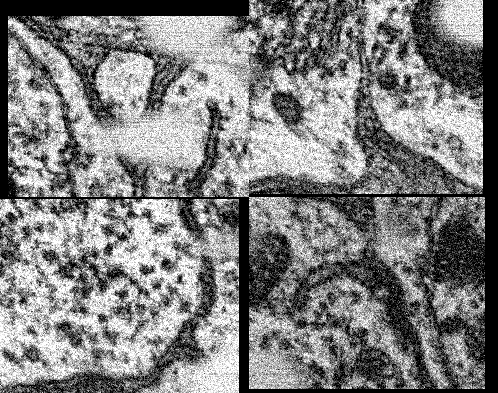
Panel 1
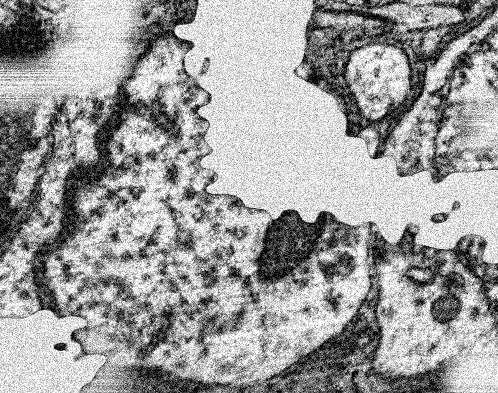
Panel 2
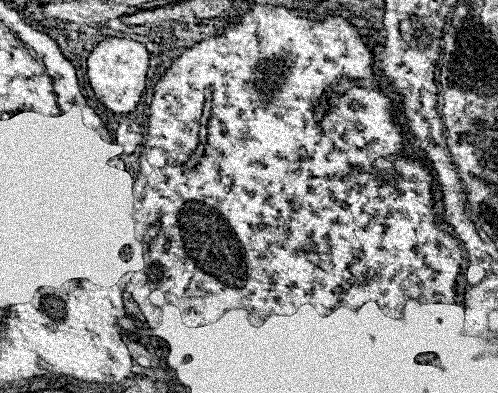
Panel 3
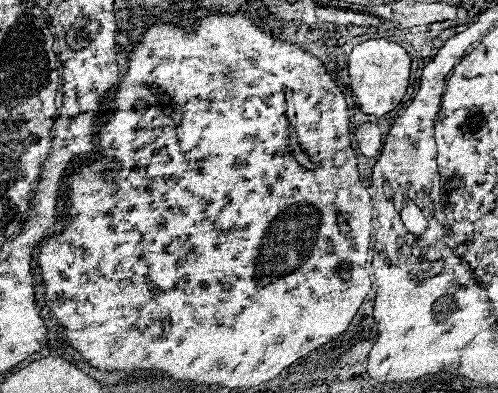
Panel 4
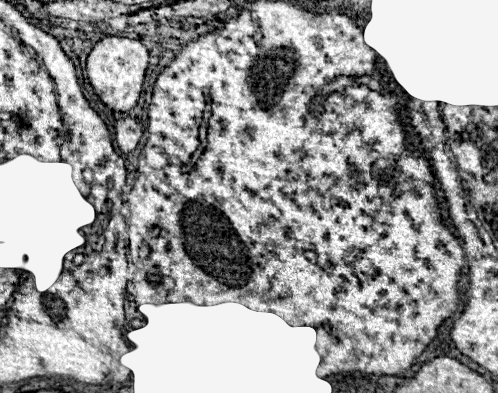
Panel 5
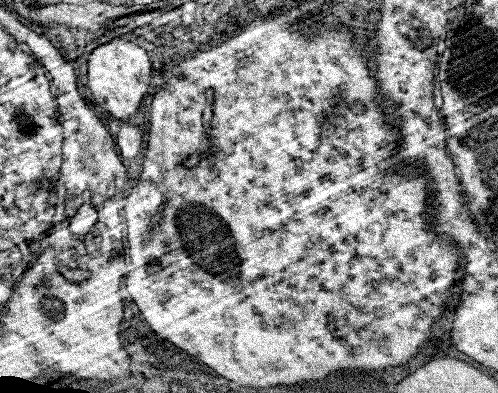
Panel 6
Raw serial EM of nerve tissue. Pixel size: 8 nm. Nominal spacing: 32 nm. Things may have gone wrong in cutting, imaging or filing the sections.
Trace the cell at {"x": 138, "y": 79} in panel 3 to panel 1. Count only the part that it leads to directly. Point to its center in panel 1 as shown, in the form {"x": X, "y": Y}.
{"x": 123, "y": 82}

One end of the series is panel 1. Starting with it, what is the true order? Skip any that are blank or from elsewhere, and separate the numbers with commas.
1, 5, 3, 4, 6, 2

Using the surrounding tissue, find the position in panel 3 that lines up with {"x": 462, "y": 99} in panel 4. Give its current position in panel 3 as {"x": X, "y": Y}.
{"x": 35, "y": 99}

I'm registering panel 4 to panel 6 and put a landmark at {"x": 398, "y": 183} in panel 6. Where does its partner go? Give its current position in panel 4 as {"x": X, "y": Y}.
{"x": 99, "y": 183}

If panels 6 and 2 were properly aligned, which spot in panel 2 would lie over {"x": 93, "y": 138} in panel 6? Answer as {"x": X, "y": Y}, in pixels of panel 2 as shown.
{"x": 404, "y": 138}

